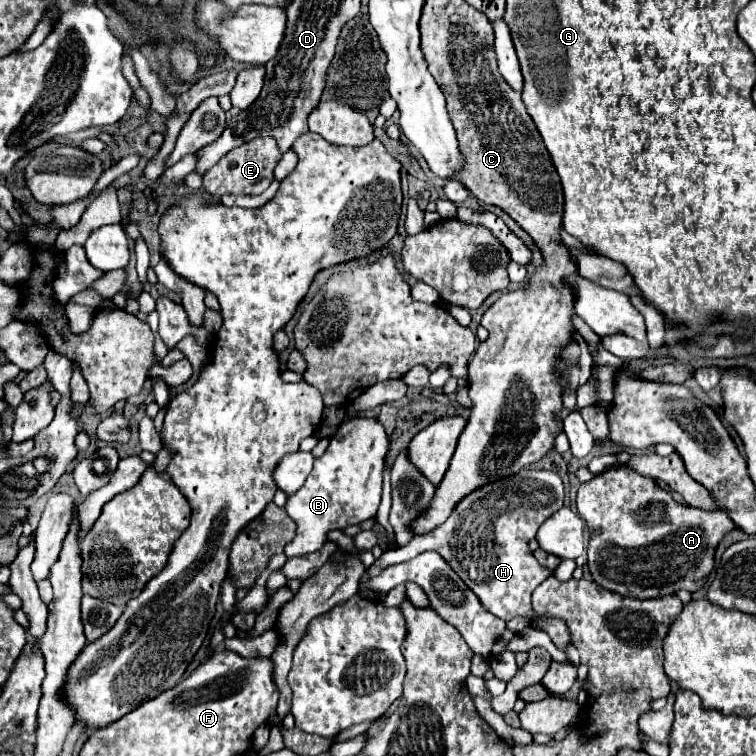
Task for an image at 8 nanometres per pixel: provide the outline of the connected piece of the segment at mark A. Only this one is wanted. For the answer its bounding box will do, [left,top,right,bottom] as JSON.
[576,465,736,599]

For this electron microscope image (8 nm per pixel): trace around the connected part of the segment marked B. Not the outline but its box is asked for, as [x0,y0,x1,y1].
[284,417,388,557]

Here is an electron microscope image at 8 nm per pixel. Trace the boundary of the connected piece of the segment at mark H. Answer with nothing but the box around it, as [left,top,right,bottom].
[368,469,572,651]

